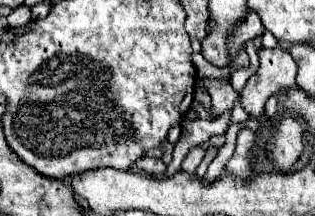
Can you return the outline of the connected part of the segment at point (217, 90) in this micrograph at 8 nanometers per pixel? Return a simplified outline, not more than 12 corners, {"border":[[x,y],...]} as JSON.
{"border":[[198,77],[212,97],[210,113],[232,111],[238,99],[230,81]]}

